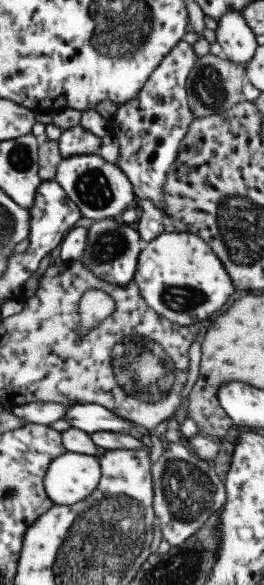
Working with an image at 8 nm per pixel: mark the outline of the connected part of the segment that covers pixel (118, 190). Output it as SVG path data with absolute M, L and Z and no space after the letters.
M80 154L63 158L54 181L60 184L72 202L78 206L82 217L86 216L95 221L114 218L136 205L134 189L126 174L118 165L106 161L100 154Z

